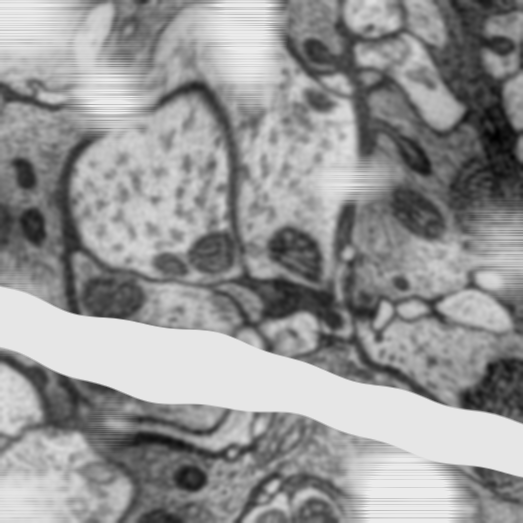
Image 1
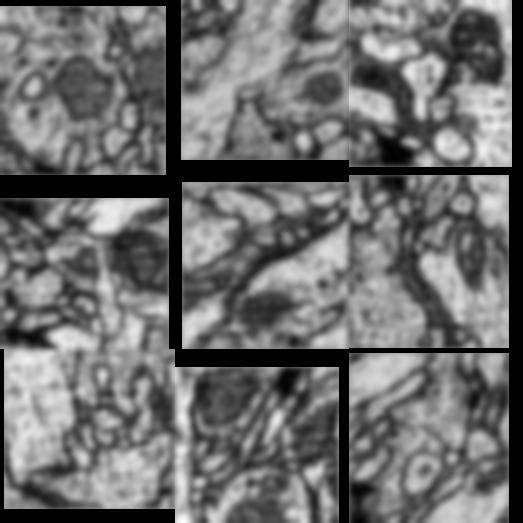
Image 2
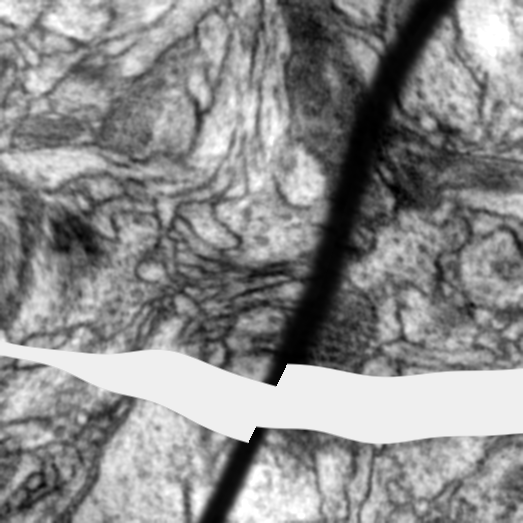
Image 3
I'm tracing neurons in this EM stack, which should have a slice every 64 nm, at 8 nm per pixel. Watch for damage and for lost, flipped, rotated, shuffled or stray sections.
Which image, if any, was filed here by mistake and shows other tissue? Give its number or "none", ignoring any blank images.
1

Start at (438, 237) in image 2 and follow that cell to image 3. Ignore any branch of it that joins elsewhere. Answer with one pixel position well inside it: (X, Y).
(264, 320)

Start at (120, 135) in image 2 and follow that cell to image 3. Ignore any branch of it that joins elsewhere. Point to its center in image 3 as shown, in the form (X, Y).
(382, 369)

